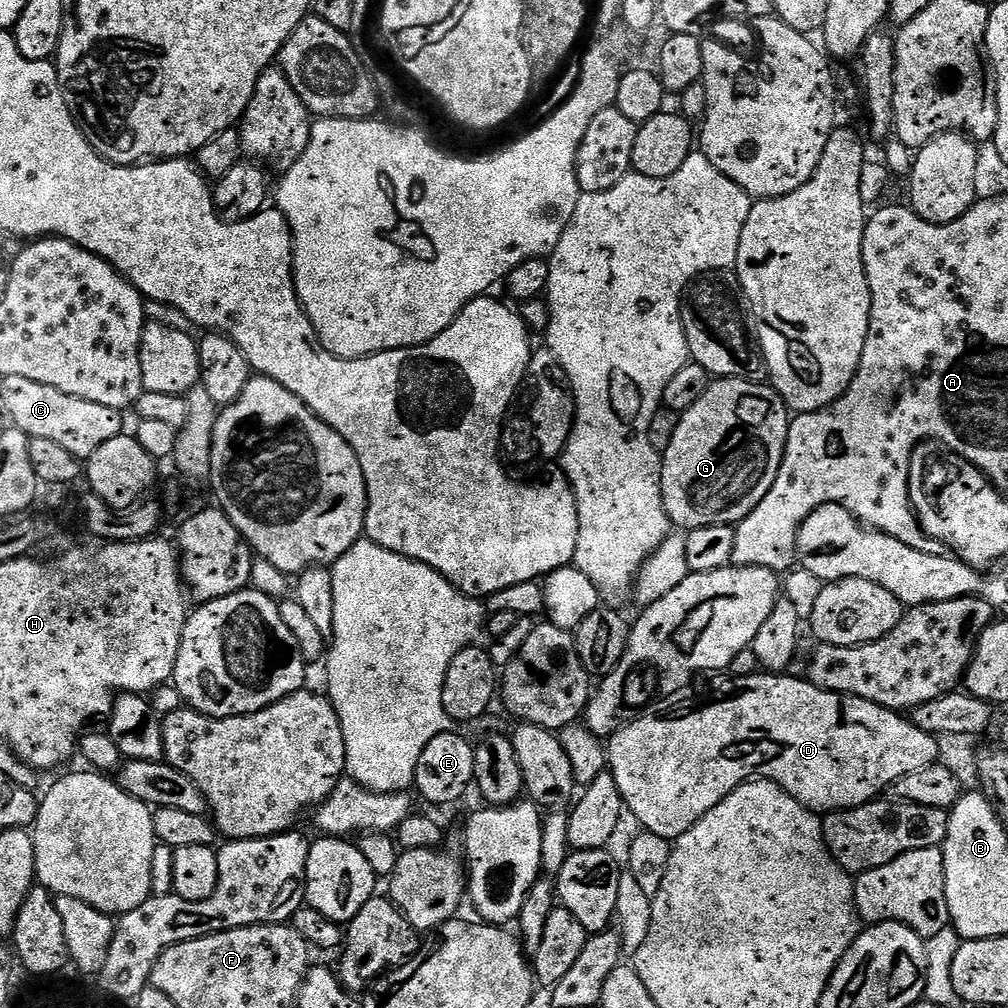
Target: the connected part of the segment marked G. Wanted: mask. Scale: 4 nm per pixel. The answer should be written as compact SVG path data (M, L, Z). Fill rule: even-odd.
M720 378L709 383L706 394L682 413L678 430L670 446L662 453L662 498L668 519L680 530L691 530L715 524L733 526L746 517L766 498L782 466L788 441L790 409L775 388L756 384L752 378Z

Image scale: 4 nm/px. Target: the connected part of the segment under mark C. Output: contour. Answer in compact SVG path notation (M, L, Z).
M17 376L3 377L4 408L11 423L30 438L46 438L63 446L69 454L74 454L86 462L110 438L125 431L121 409L102 406L99 402L86 402L86 398L74 398L74 394L62 394L54 386L42 386L42 382L30 382L30 378Z

